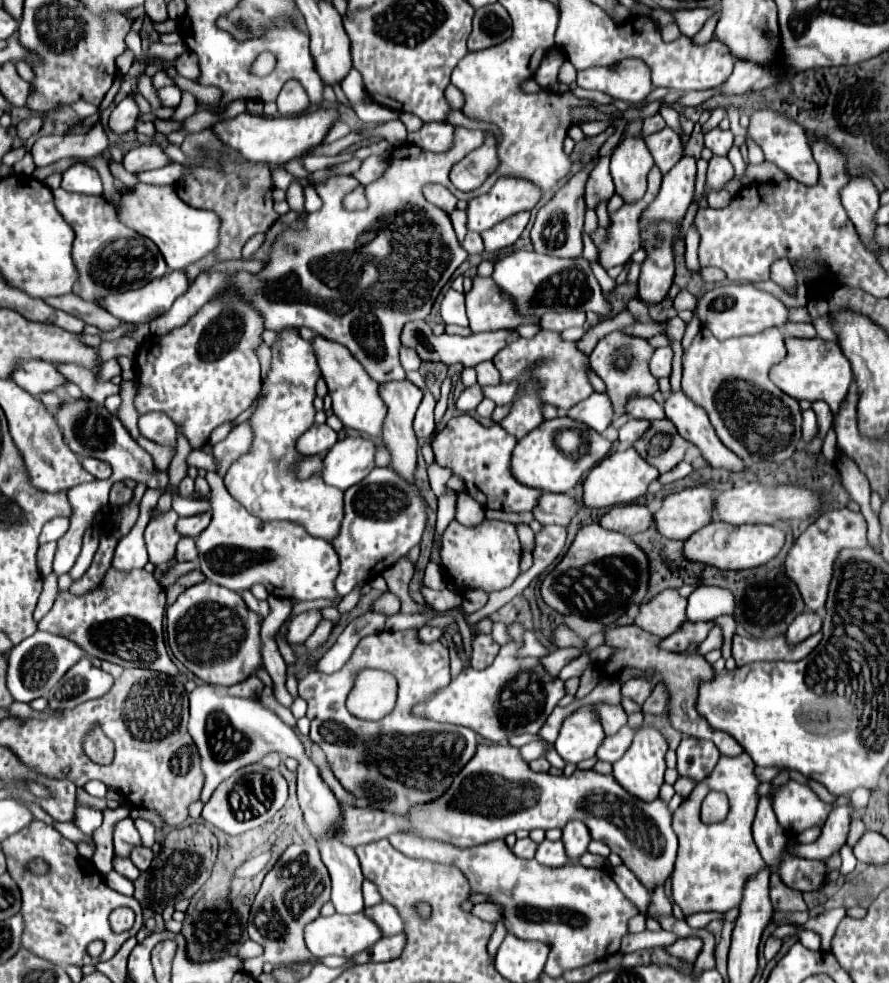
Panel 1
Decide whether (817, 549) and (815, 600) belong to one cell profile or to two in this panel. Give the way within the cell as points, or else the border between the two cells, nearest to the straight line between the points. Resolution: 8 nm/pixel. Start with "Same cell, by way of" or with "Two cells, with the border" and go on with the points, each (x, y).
Same cell, by way of (818, 603)

